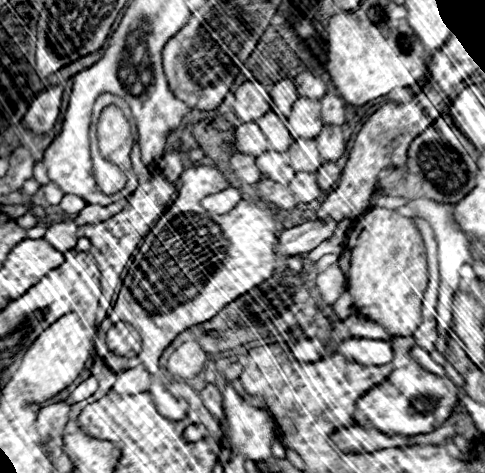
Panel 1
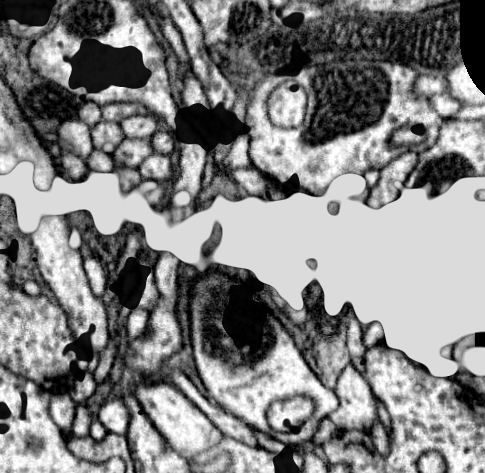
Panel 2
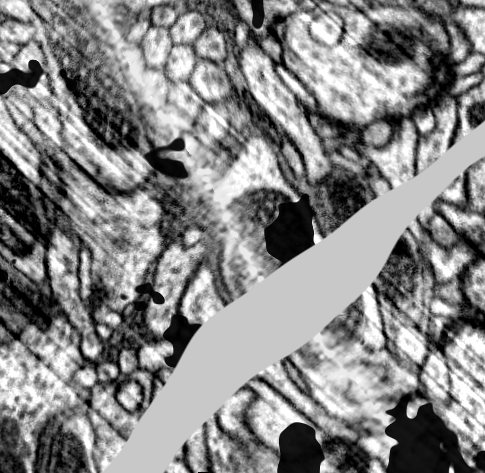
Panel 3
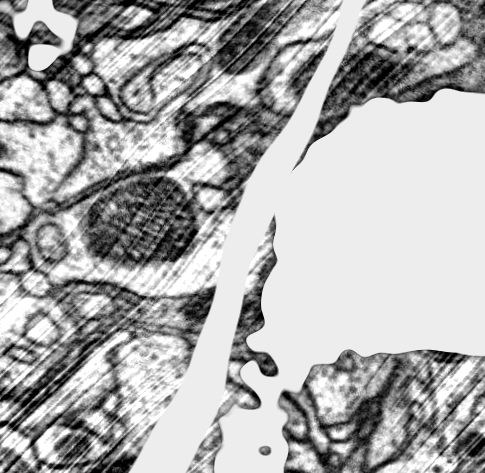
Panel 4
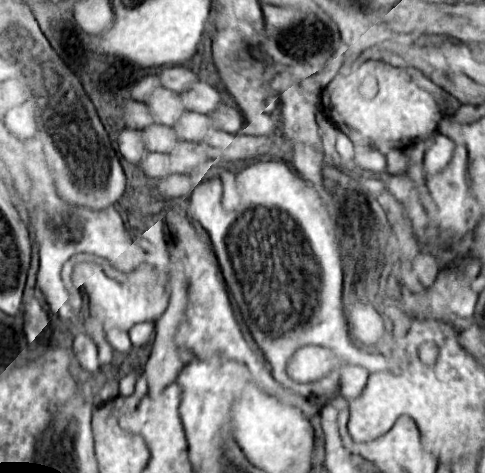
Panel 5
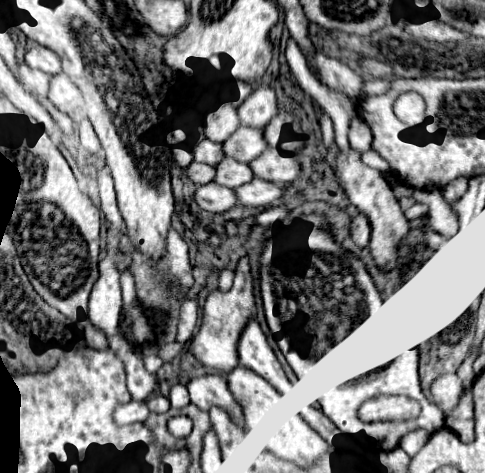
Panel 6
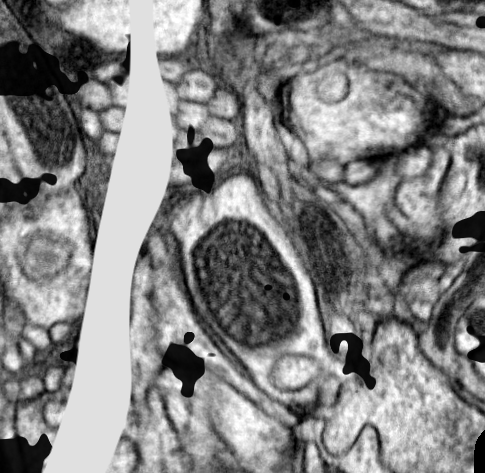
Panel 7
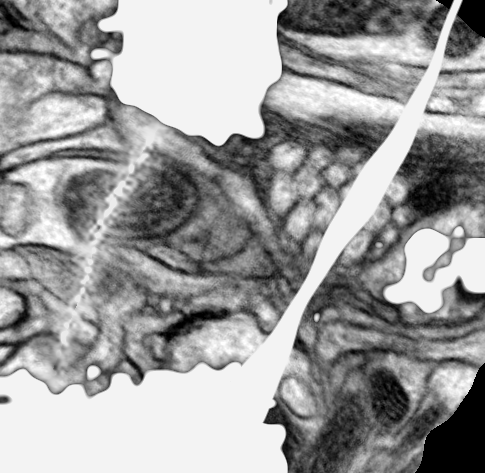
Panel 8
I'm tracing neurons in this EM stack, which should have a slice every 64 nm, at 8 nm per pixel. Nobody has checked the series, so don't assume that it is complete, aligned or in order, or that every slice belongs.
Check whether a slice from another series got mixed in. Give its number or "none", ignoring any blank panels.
none

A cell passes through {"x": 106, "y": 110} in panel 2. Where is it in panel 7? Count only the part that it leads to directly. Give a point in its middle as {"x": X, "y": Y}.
{"x": 171, "y": 69}

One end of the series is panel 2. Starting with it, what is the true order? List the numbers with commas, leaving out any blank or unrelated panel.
2, 8, 6, 3, 7, 5, 1, 4

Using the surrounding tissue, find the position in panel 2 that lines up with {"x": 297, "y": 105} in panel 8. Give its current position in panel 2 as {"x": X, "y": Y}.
{"x": 64, "y": 229}

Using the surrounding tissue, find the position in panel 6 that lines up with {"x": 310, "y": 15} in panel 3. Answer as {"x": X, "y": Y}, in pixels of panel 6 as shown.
{"x": 395, "y": 96}

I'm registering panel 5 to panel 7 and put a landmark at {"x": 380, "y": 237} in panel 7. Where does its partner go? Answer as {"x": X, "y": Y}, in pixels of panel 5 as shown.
{"x": 416, "y": 229}

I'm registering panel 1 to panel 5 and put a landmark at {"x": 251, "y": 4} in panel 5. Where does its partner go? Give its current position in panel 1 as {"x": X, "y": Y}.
{"x": 438, "y": 105}

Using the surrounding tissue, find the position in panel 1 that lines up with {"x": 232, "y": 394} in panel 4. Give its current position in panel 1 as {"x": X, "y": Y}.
{"x": 316, "y": 373}

